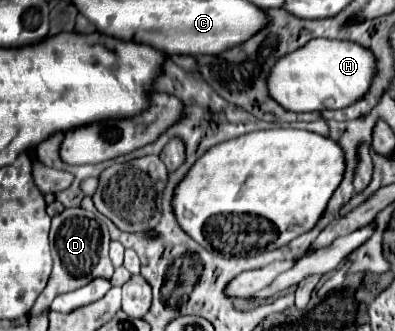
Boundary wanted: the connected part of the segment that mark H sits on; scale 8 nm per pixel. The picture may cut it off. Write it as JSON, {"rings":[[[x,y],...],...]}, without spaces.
{"rings":[[[310,40],[310,44],[298,48],[298,52],[290,52],[274,64],[268,76],[268,92],[270,98],[276,100],[284,110],[290,112],[322,112],[322,110],[338,110],[360,100],[374,76],[374,56],[370,50],[342,40]]]}

